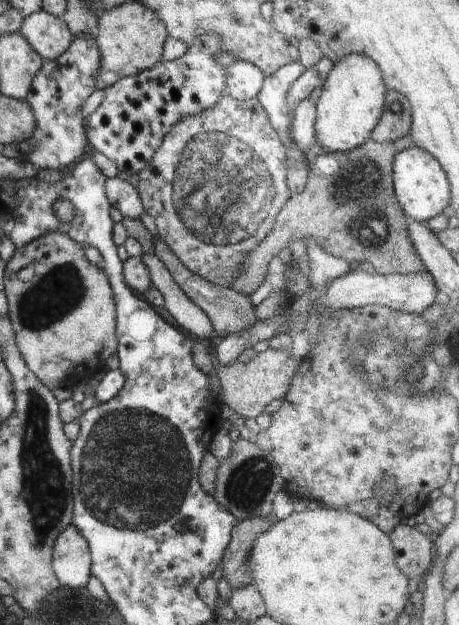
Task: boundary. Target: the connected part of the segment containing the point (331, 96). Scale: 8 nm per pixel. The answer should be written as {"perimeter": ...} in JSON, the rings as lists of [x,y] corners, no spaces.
{"perimeter":[[[354,53],[338,59],[328,72],[318,103],[315,105],[318,147],[335,156],[337,152],[346,153],[362,145],[366,138],[371,137],[372,130],[381,118],[386,90],[387,88],[382,83],[382,77],[380,77],[380,69],[376,67],[376,63],[368,55]]]}

